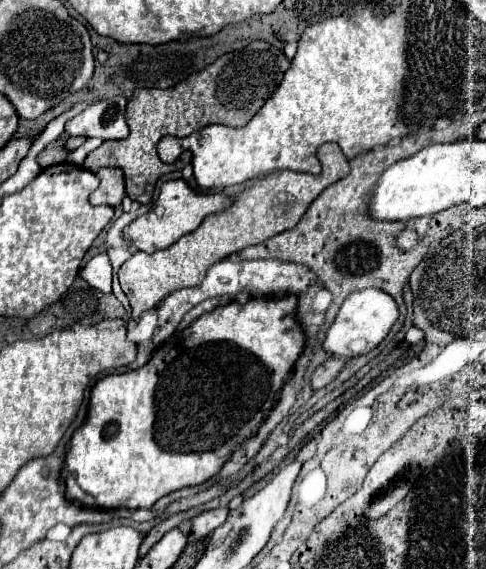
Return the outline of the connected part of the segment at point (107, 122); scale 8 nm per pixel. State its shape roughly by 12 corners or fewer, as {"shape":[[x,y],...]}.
{"shape":[[123,96],[91,104],[65,124],[69,136],[129,136]]}

